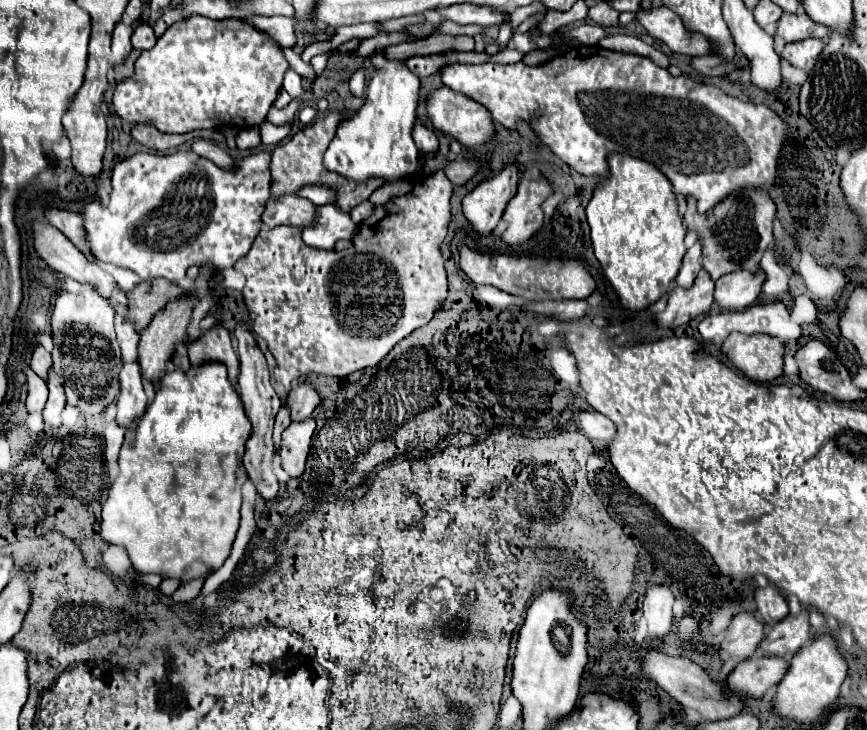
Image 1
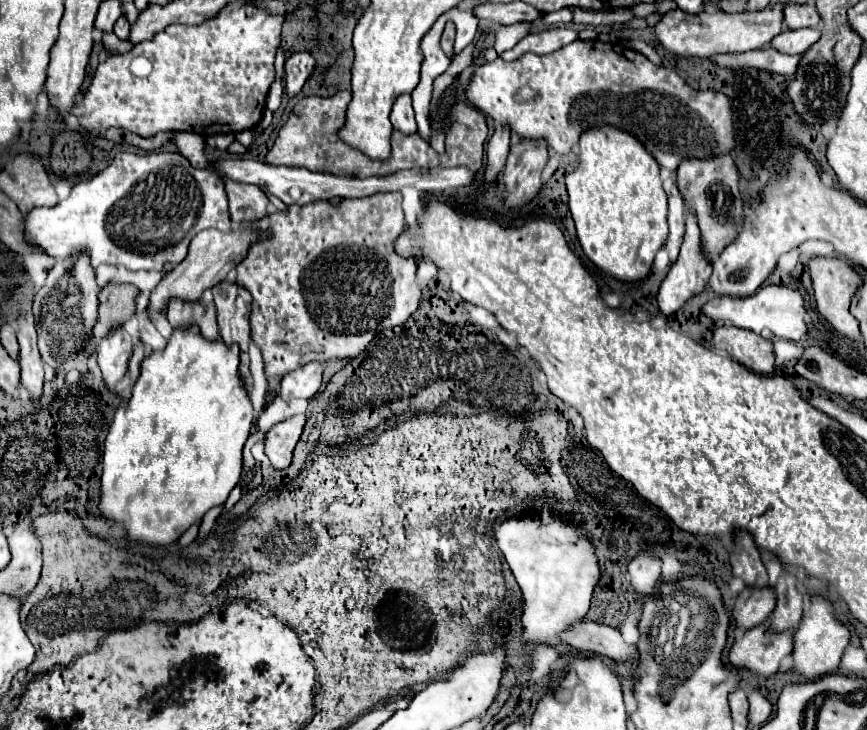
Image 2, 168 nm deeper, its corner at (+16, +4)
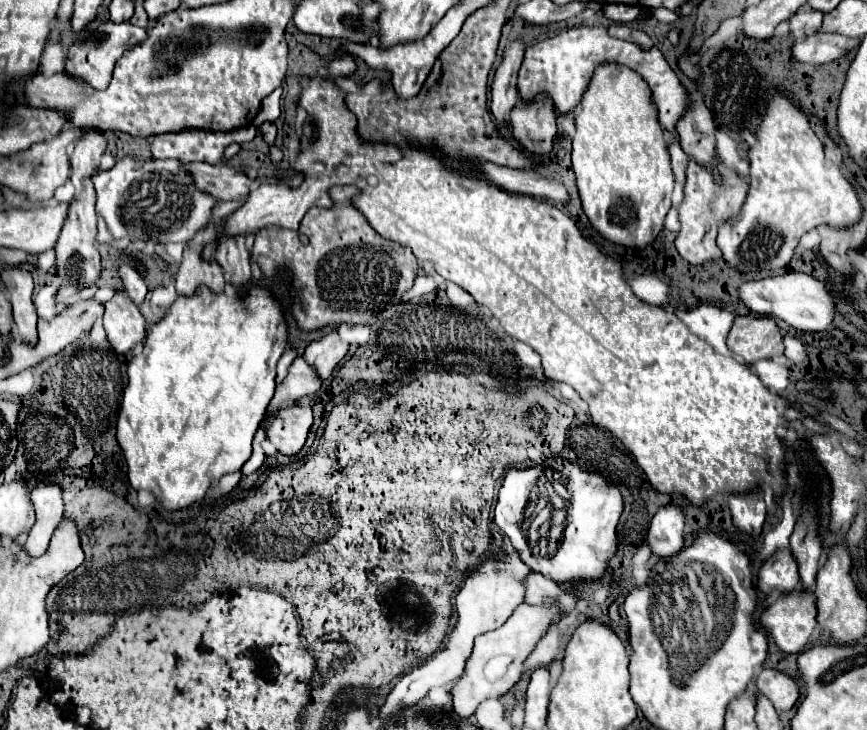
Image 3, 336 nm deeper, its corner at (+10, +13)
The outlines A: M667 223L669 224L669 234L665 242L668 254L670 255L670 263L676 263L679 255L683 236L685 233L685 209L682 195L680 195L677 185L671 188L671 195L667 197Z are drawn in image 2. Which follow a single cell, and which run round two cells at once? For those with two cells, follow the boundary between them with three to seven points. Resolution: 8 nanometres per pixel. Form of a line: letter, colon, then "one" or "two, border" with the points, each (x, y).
A: one

